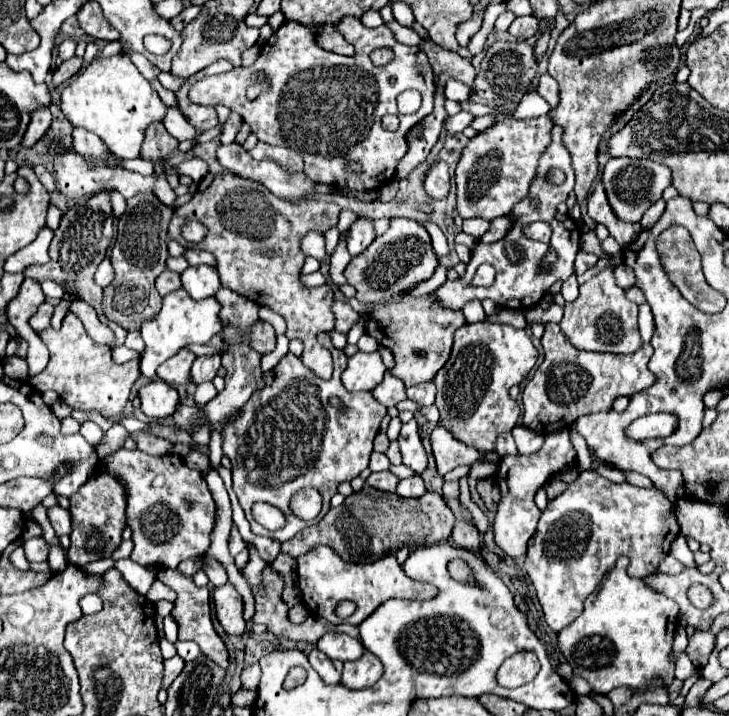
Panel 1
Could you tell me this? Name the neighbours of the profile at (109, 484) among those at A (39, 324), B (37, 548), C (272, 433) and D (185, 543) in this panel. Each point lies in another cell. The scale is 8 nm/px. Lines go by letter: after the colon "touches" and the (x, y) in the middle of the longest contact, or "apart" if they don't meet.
A: apart
B: apart
C: apart
D: touches (124, 491)

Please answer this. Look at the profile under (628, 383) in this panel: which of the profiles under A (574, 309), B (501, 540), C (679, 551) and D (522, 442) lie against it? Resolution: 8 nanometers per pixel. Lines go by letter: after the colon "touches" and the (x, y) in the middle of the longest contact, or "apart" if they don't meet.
A: touches (594, 351)
B: touches (556, 430)
C: apart
D: touches (533, 430)

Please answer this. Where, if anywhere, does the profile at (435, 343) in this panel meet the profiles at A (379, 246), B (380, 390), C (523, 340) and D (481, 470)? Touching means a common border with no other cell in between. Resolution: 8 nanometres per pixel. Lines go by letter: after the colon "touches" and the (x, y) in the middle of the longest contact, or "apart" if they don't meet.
A: touches (380, 303)
B: touches (398, 378)
C: touches (450, 350)
D: apart

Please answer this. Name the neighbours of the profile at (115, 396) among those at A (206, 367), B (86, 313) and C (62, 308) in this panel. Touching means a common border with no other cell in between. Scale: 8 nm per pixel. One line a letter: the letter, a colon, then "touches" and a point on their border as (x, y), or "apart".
A: apart
B: touches (87, 332)
C: touches (61, 322)

